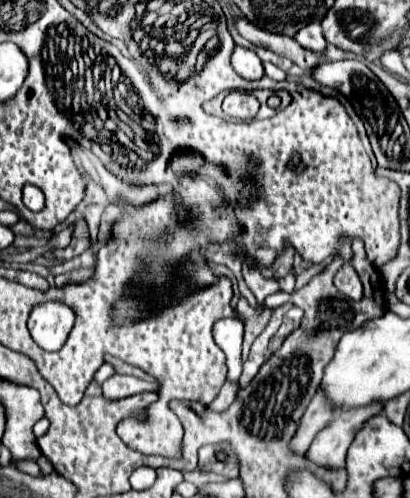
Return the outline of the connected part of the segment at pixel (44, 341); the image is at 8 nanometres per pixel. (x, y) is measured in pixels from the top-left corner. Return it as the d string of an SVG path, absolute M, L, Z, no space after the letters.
M38 303L28 319L34 341L46 351L58 351L66 343L66 335L74 327L76 311L64 303Z

